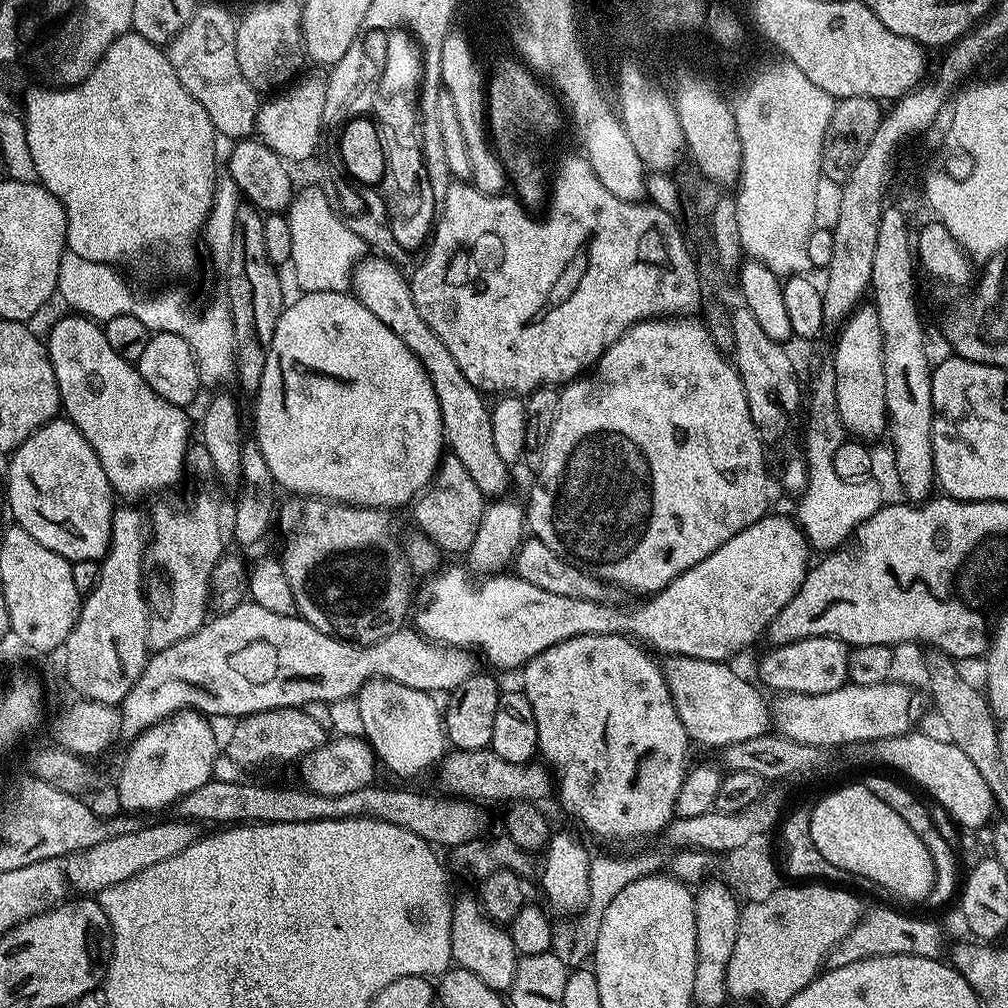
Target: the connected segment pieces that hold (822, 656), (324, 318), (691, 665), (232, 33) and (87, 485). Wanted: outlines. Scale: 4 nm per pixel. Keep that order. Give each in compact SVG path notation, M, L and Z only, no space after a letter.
M815 636L802 638L798 642L782 644L771 649L760 664L760 676L772 688L778 688L779 693L806 692L820 694L836 690L849 683L848 657L849 645L837 636Z
M305 292L297 295L297 300L285 307L284 313L278 318L278 326L274 330L274 338L266 346L265 368L262 370L260 385L256 394L256 436L254 442L260 448L266 466L269 467L271 479L280 483L286 491L300 498L319 498L337 504L354 504L357 508L378 508L389 510L399 504L411 505L432 483L436 469L440 467L446 452L444 438L444 422L438 406L438 398L434 394L434 386L422 366L422 362L355 295L348 292Z
M680 656L672 658L668 668L666 666L666 681L676 704L676 713L684 723L684 729L688 731L693 741L702 740L716 748L723 747L730 743L758 738L769 731L768 708L760 697L760 692L748 680L743 680L734 669L731 663L717 662L715 660L699 660L693 656Z
M208 4L205 8L197 7L180 31L172 37L166 48L170 66L178 74L178 82L206 110L210 122L221 137L248 138L253 135L258 111L257 89L242 78L238 70L236 53L237 21L224 8L215 8Z
M57 418L44 424L24 444L19 444L11 453L8 464L8 504L12 507L15 523L30 538L38 538L46 550L54 550L62 558L70 561L103 561L112 543L112 514L114 493L106 478L106 470L98 462L98 456L86 438L67 418Z

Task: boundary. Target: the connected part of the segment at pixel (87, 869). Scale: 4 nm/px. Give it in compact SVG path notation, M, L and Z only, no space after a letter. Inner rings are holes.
M183 818L175 819L176 820L164 820L161 824L148 824L145 828L136 828L133 832L122 833L121 836L109 835L107 838L98 841L93 848L83 849L65 861L62 868L65 879L67 880L68 878L69 882L80 891L77 893L96 894L99 893L102 888L107 888L111 884L117 884L132 876L135 872L141 872L149 868L154 862L160 862L166 858L170 858L174 854L178 854L184 850L186 846L190 846L194 841L205 835L206 828L201 821L185 820Z

